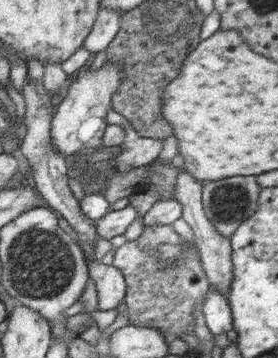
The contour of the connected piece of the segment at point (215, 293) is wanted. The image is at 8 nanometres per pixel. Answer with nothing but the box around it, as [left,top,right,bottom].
[202,287,233,334]

